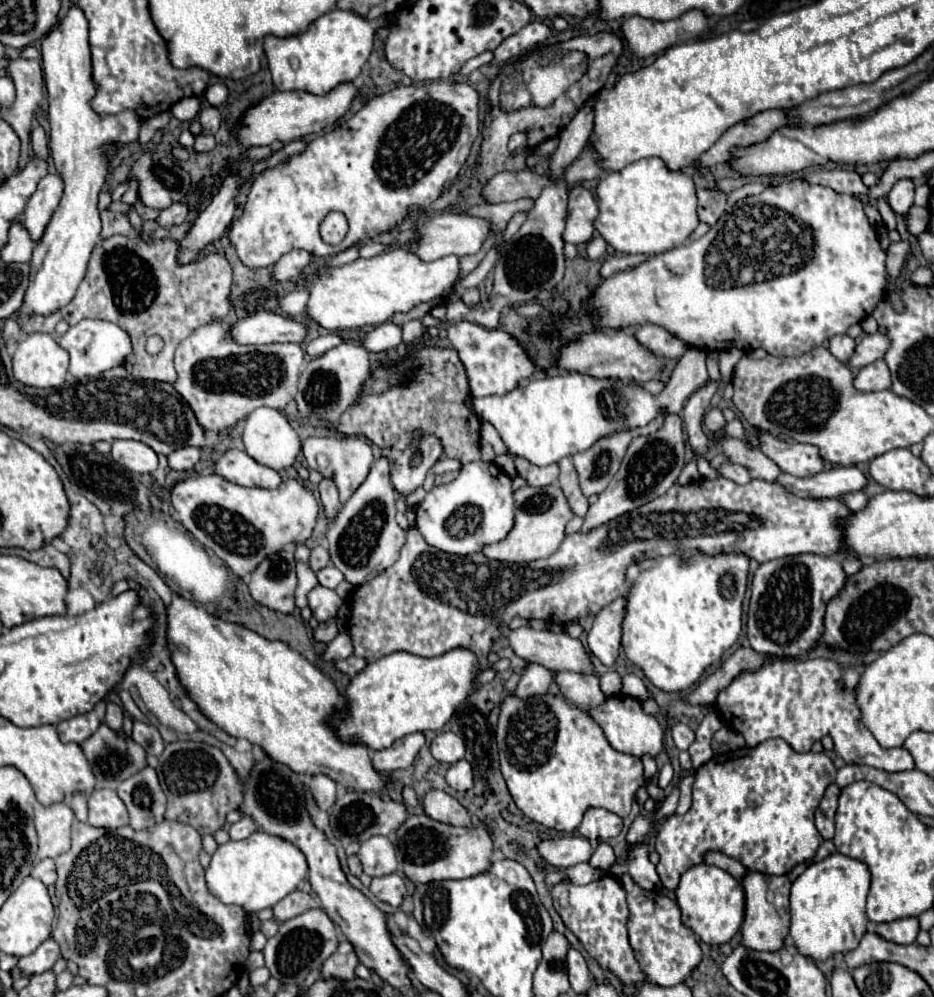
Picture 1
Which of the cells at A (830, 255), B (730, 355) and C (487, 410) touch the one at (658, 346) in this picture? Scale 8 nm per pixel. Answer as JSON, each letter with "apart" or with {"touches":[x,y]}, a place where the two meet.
{"A":{"touches":[667,330]},"B":"apart","C":{"touches":[684,352]}}

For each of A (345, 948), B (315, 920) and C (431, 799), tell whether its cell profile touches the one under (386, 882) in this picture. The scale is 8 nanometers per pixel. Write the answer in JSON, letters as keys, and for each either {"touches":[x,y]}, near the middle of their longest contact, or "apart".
{"A":"apart","B":"apart","C":"apart"}

